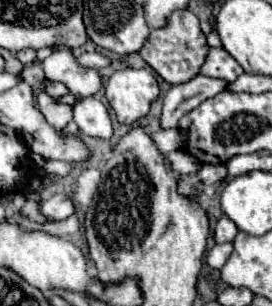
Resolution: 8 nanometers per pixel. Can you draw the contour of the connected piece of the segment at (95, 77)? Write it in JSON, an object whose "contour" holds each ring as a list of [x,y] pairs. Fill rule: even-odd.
{"contour":[[[58,47],[48,59],[44,59],[42,67],[48,81],[64,83],[72,95],[92,97],[102,87],[98,71],[82,67],[72,49]]]}

